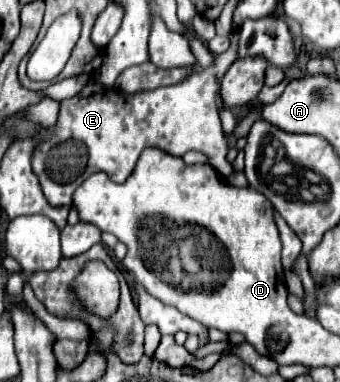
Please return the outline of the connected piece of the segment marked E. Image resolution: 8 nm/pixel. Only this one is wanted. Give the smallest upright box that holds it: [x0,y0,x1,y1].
[33,33,239,207]

